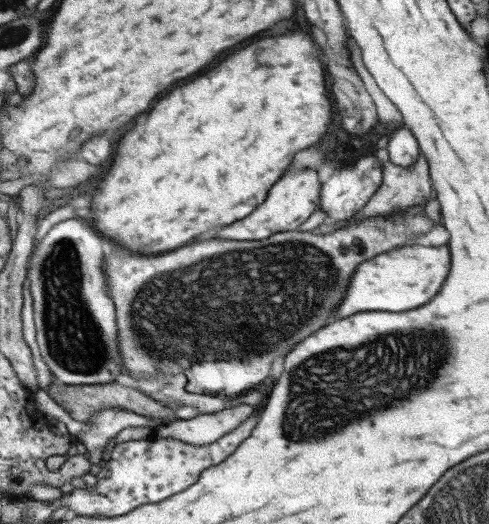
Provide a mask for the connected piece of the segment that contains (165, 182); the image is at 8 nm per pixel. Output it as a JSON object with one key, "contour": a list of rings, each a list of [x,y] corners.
{"contour":[[[298,28],[298,30],[292,30],[282,36],[252,42],[246,48],[228,54],[222,62],[218,62],[216,66],[212,66],[208,72],[200,74],[192,82],[186,82],[184,86],[168,92],[168,96],[164,96],[162,100],[158,100],[152,106],[150,114],[146,114],[144,122],[134,124],[132,130],[128,134],[124,134],[124,138],[118,142],[116,154],[112,156],[112,166],[110,166],[108,174],[102,176],[102,180],[98,182],[96,194],[92,198],[90,210],[94,214],[94,228],[102,236],[114,240],[116,244],[124,246],[124,242],[126,242],[126,248],[132,252],[154,255],[154,252],[172,250],[172,248],[187,244],[186,242],[191,242],[195,236],[206,232],[210,226],[226,226],[226,224],[232,224],[232,222],[248,216],[258,204],[264,202],[268,188],[280,178],[280,174],[292,162],[294,154],[308,146],[314,146],[326,134],[326,130],[332,122],[334,112],[332,112],[332,102],[330,102],[326,84],[324,84],[324,68],[322,68],[320,60],[314,56],[314,52],[316,52],[316,48],[314,48],[312,38],[308,38],[308,34]]]}

